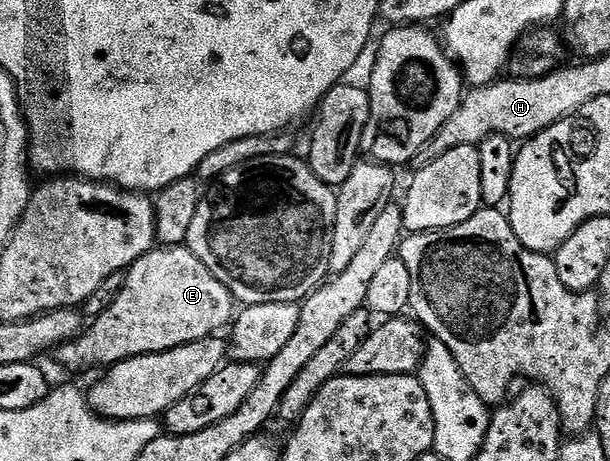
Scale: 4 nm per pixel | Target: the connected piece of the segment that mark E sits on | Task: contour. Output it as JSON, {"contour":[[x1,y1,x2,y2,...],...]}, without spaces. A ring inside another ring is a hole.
{"contour":[[154,247,129,266,119,299,115,299,115,303,111,303,103,315,92,318,87,328,78,333,73,341,61,342,55,350,55,356,65,369,100,370,132,357,167,351,183,343,195,343,204,337,220,334,220,329,224,330,234,316,235,302,228,287,219,283,219,279,207,271,205,264,192,251,187,247]]}

